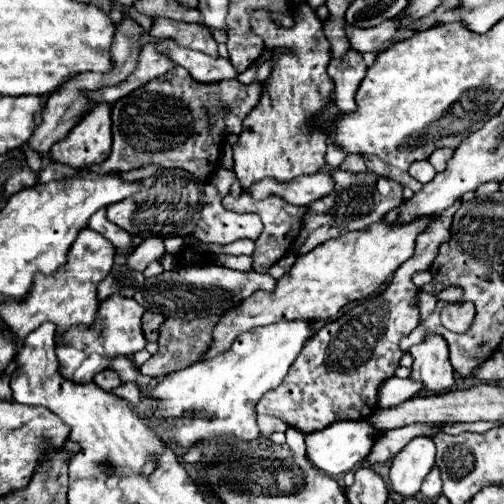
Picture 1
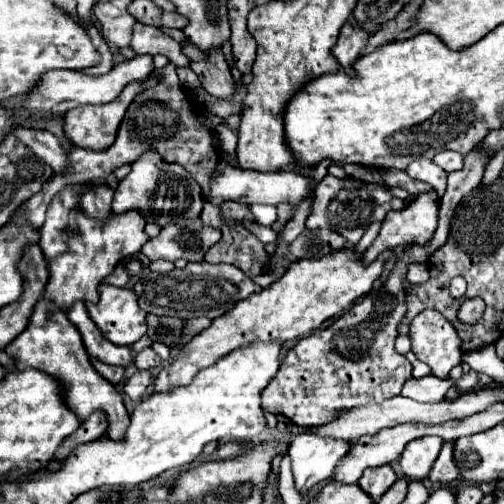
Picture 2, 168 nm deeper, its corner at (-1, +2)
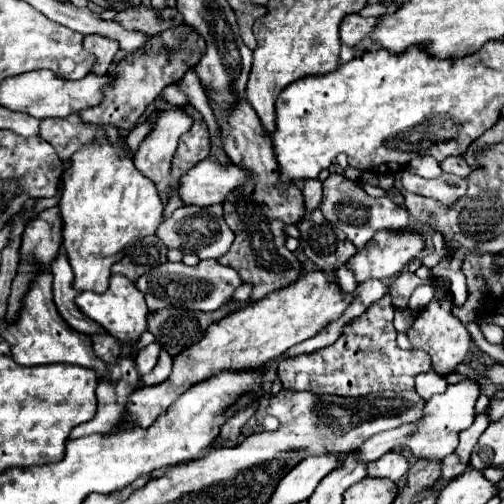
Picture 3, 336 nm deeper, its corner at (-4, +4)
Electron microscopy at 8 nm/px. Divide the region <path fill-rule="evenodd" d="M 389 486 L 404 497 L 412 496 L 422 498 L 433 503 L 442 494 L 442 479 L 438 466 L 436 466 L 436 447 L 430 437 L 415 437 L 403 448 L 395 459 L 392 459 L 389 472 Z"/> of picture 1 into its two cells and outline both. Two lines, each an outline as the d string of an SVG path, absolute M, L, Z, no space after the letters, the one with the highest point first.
M415 437L392 459L389 486L404 497L419 496L423 480L436 465L436 447L430 437Z
M435 465L431 472L427 474L420 488L419 498L433 503L442 494L442 479L438 466Z

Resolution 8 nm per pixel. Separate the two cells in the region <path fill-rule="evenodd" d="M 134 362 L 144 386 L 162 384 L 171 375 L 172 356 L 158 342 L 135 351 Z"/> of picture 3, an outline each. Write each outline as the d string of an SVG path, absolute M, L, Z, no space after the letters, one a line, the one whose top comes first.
M152 342L145 348L135 351L134 362L141 377L149 374L156 366L161 349L161 345L158 342Z
M162 348L160 350L156 366L151 370L151 372L149 372L149 374L142 376L140 382L143 382L144 386L162 384L164 380L167 380L169 375L171 375L172 366L172 356Z

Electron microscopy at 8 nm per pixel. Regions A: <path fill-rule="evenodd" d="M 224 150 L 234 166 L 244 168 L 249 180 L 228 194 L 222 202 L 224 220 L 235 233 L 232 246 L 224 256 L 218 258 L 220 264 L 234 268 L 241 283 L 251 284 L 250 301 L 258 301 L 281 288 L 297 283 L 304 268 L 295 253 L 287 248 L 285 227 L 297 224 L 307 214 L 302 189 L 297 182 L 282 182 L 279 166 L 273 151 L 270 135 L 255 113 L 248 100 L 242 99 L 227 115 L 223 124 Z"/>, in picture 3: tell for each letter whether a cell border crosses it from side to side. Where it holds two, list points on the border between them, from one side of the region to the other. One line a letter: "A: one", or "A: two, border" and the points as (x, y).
A: one

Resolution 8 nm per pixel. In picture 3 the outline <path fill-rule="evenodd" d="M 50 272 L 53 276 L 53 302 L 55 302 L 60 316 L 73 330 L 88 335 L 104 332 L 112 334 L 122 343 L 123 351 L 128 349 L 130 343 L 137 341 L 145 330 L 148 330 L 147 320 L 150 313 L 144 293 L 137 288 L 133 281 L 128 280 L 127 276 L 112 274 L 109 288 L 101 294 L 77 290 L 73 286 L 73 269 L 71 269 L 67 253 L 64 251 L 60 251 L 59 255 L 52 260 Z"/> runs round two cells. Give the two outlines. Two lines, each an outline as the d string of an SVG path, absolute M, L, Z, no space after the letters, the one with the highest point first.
M60 251L59 255L52 260L50 272L53 276L53 302L55 302L57 311L67 325L82 334L104 333L104 328L99 327L99 324L96 324L93 320L87 319L87 316L84 316L83 312L75 307L74 300L79 295L80 290L73 286L74 272L71 269L66 252Z
M112 274L110 276L109 288L106 292L98 294L91 291L80 291L74 302L75 307L79 308L79 311L87 316L87 319L93 320L93 322L99 324L99 327L104 328L106 333L118 338L122 343L123 351L128 349L130 343L137 341L145 330L148 330L147 320L150 313L144 293L123 274Z

